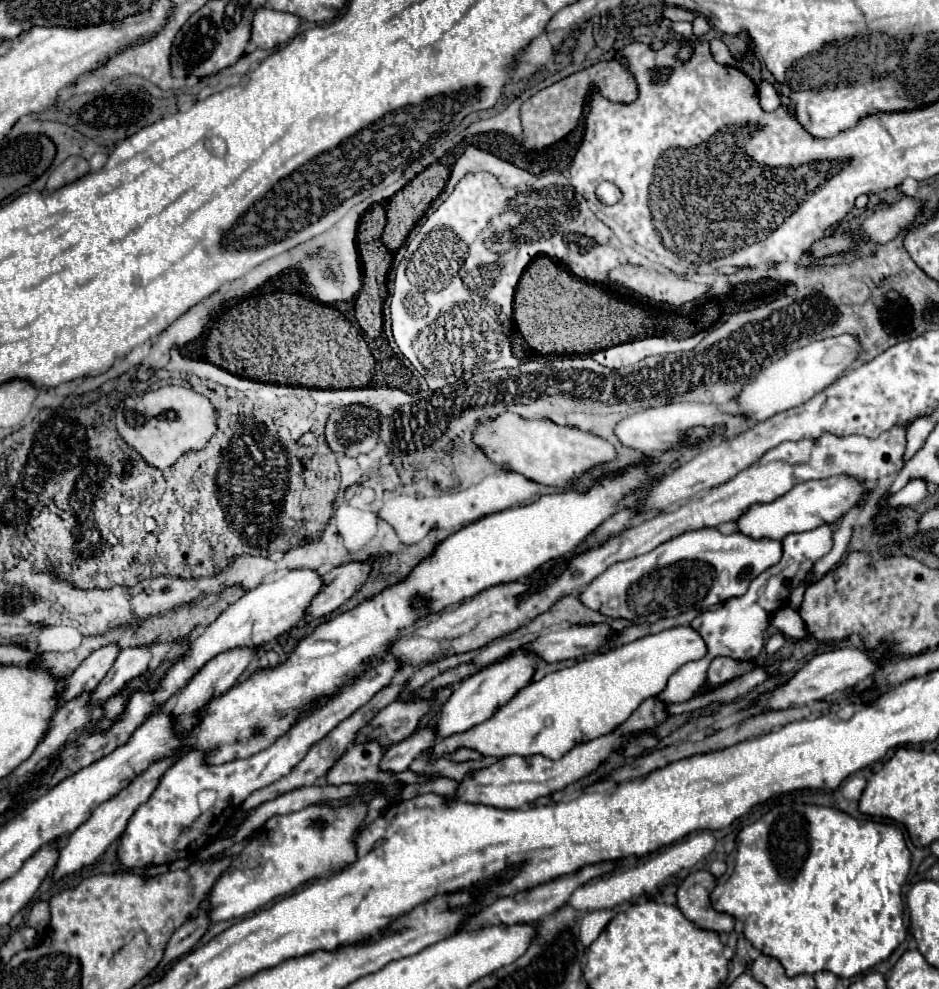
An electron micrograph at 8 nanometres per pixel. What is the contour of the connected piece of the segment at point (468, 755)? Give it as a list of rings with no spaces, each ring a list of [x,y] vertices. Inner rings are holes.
[[[462,748],[462,750],[456,750],[452,756],[448,756],[452,762],[466,762],[466,760],[480,760],[482,756],[478,754],[478,752],[474,752],[474,750],[466,750],[466,748]]]

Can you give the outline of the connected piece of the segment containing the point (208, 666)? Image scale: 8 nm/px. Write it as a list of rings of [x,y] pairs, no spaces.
[[[242,646],[242,648],[232,648],[226,652],[216,654],[214,658],[210,658],[200,672],[180,690],[180,694],[174,700],[174,706],[170,708],[170,712],[176,716],[176,730],[190,730],[198,720],[196,720],[196,712],[198,708],[202,708],[208,700],[224,694],[228,688],[232,688],[238,682],[238,676],[246,670],[246,666],[256,658],[258,654],[258,646]]]

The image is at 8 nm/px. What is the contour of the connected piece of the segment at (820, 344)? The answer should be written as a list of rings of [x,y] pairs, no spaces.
[[[854,334],[816,340],[802,348],[796,348],[794,352],[788,352],[786,356],[782,356],[782,360],[776,360],[774,364],[770,364],[770,368],[764,368],[752,382],[746,382],[742,386],[740,394],[734,398],[740,406],[740,414],[750,422],[762,422],[770,416],[806,404],[818,392],[824,392],[846,368],[854,366],[860,352],[862,342]]]

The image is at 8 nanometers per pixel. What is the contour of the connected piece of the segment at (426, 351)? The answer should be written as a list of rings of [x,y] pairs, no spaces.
[[[560,170],[539,177],[539,189],[520,192],[506,188],[490,172],[466,174],[454,192],[434,210],[428,212],[408,240],[406,252],[394,276],[394,290],[388,296],[392,336],[400,352],[426,378],[430,390],[440,390],[474,374],[500,368],[516,368],[524,360],[516,358],[510,346],[514,290],[526,264],[536,256],[558,258],[574,268],[574,274],[588,282],[606,282],[610,270],[620,264],[642,264],[642,256],[624,246],[614,232],[588,208],[586,200],[568,184]]]

